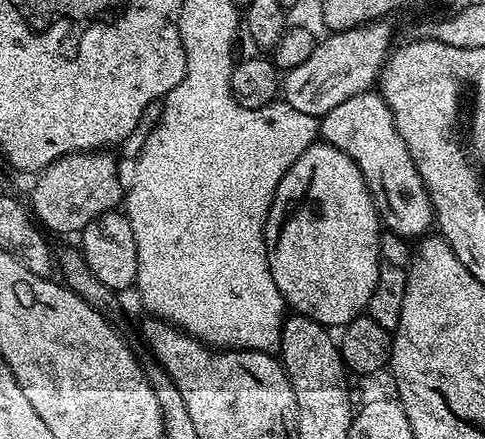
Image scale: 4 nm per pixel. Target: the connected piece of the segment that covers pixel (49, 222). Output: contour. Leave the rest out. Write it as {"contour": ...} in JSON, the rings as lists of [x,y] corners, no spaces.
{"contour":[[[106,150],[93,152],[73,152],[62,156],[59,160],[53,160],[48,167],[37,173],[34,189],[30,192],[29,207],[32,215],[39,225],[47,233],[74,232],[80,234],[100,214],[113,212],[123,203],[124,182],[118,177],[118,160],[110,157],[111,153]]]}

